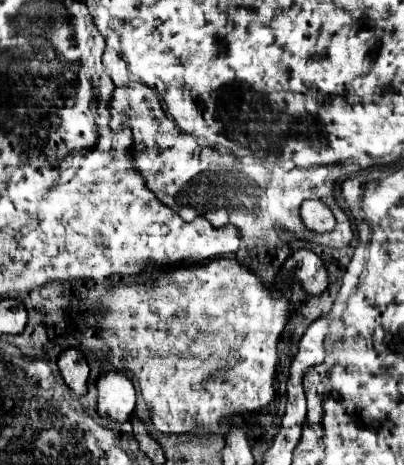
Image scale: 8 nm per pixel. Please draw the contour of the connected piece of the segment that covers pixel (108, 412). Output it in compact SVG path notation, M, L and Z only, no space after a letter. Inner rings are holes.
M102 371L96 379L96 389L100 415L112 417L120 423L130 419L136 403L136 389L126 373Z

